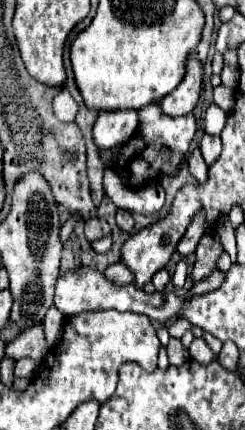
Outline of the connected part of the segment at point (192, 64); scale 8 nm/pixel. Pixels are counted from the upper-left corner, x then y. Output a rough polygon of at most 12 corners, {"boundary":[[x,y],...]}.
{"boundary":[[190,56],[182,84],[160,100],[168,116],[190,114],[202,86],[202,66]]}

